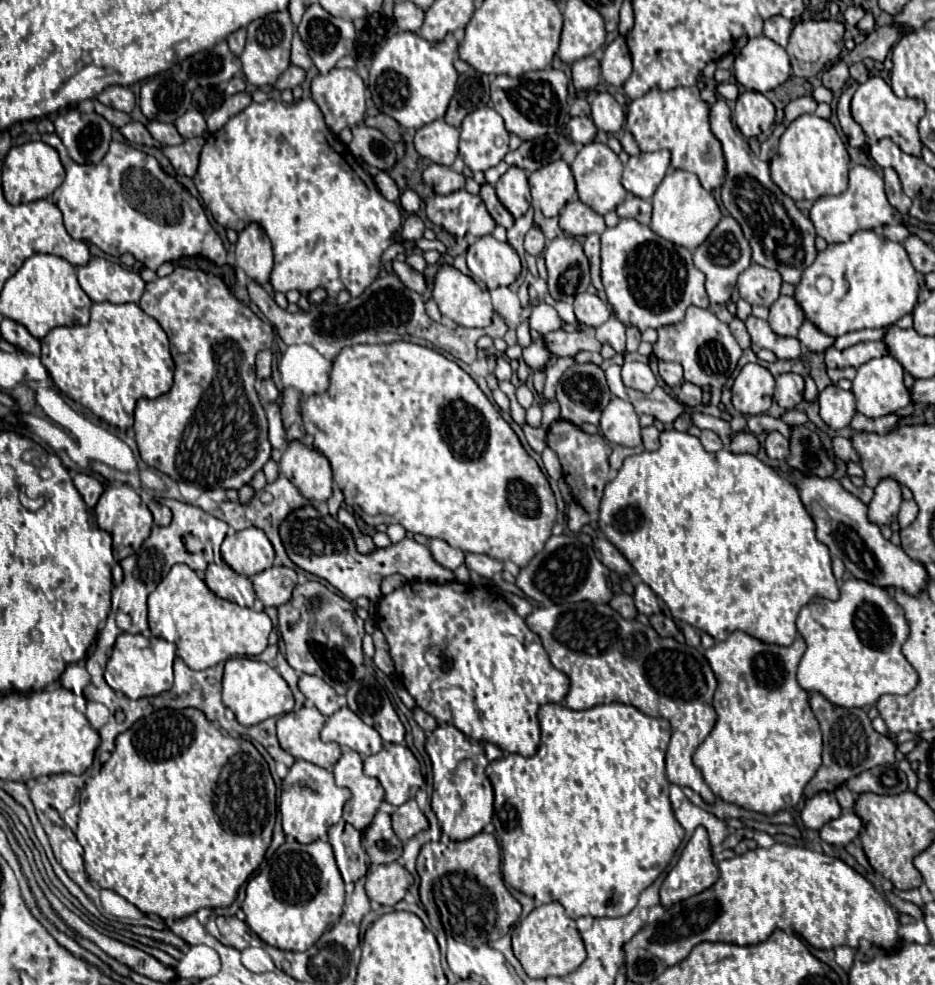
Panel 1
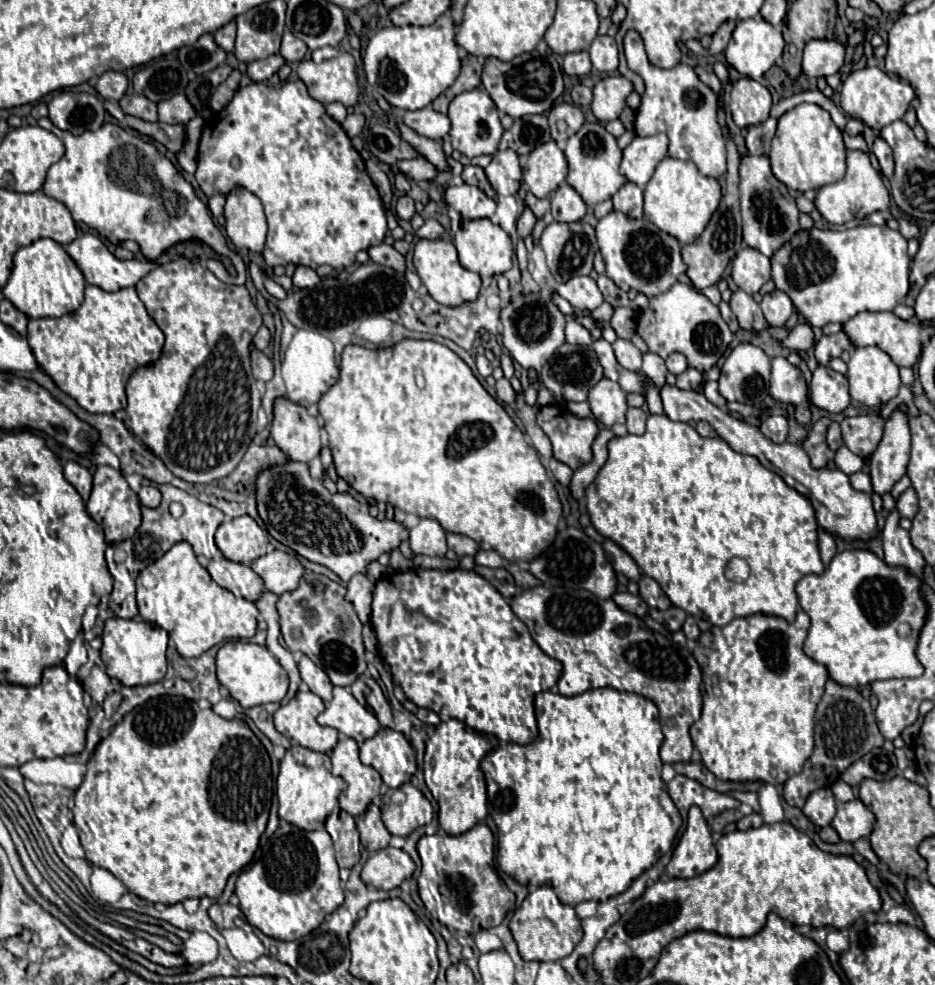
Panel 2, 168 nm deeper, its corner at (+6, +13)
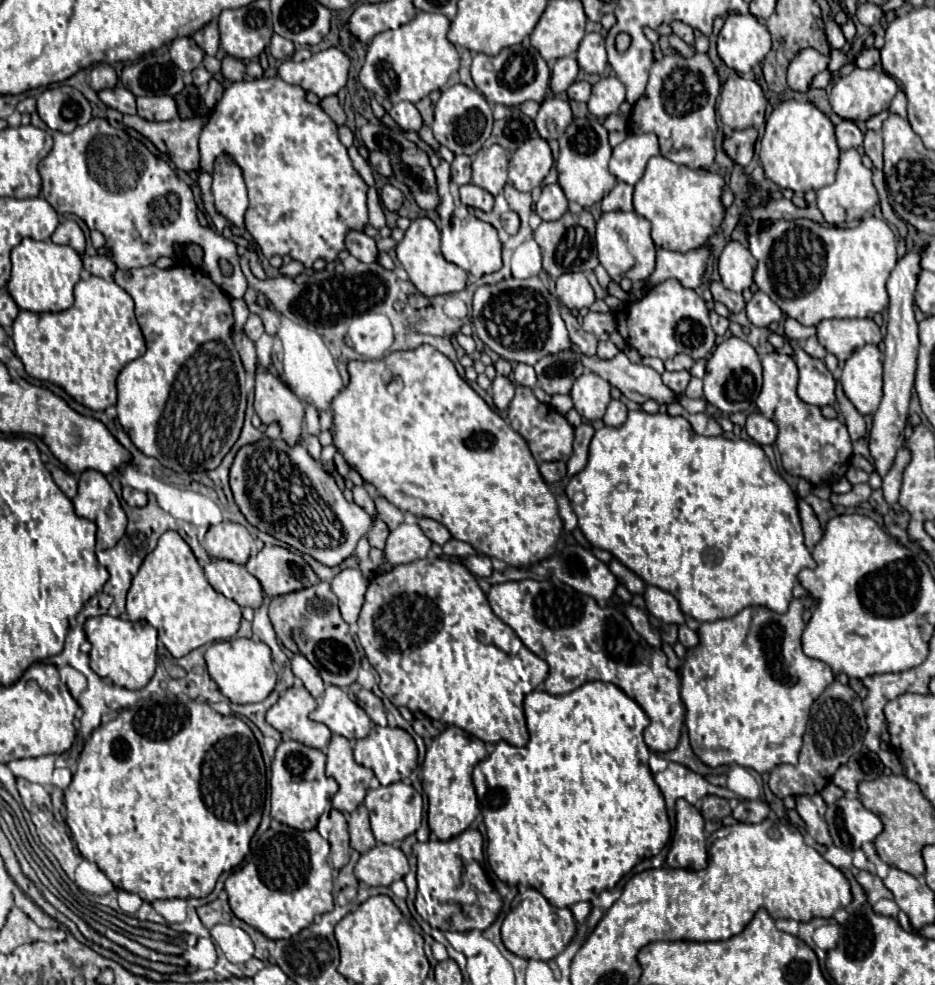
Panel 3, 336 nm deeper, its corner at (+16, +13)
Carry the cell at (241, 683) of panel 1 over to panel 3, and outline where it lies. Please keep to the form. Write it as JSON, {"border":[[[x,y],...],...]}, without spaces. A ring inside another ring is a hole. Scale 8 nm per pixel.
{"border":[[[232,638],[214,642],[204,654],[207,671],[212,680],[218,684],[220,692],[234,704],[252,704],[262,702],[270,696],[276,686],[276,670],[272,666],[270,648],[262,642],[248,638]]]}

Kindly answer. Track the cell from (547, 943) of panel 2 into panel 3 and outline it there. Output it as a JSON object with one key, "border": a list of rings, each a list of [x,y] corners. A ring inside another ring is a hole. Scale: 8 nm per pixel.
{"border":[[[528,888],[524,892],[520,892],[514,902],[512,908],[508,912],[508,916],[502,922],[502,942],[504,946],[526,960],[552,960],[556,958],[576,936],[576,920],[572,916],[572,912],[568,908],[554,908],[538,890]]]}

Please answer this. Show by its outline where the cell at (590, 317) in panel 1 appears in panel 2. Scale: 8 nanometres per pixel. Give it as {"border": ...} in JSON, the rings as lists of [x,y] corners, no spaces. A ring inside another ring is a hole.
{"border":[[[574,276],[568,282],[560,284],[556,292],[566,298],[576,310],[594,310],[604,302],[596,280],[590,276]]]}

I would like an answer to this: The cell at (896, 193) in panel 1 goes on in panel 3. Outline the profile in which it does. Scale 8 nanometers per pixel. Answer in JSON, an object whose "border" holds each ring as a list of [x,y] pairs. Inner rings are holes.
{"border":[[[868,130],[864,134],[864,152],[872,160],[874,168],[882,170],[882,136],[874,130]]]}

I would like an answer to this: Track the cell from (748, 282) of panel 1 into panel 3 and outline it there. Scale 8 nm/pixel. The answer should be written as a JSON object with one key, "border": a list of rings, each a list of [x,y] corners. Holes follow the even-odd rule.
{"border":[[[730,242],[718,258],[718,272],[722,284],[732,292],[744,292],[754,282],[756,258],[740,242]]]}

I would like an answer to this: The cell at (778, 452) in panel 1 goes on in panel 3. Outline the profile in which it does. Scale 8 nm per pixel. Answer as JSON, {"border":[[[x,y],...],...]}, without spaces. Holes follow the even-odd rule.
{"border":[[[750,414],[746,420],[746,432],[748,436],[764,446],[764,444],[774,444],[776,436],[778,436],[778,426],[774,420],[766,418],[764,414]]]}

